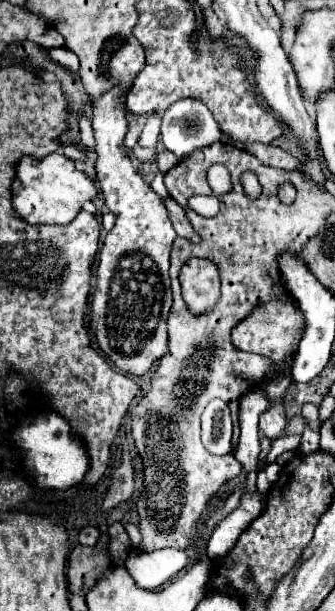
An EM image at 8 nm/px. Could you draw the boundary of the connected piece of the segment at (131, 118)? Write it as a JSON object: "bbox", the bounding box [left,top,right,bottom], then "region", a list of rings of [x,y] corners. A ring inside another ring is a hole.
{"bbox":[125,111,147,149],"region":[[[127,111],[127,125],[129,125],[127,135],[125,135],[125,147],[127,149],[131,149],[137,143],[139,135],[145,127],[145,121],[147,121],[147,115],[133,115],[133,113]]]}

